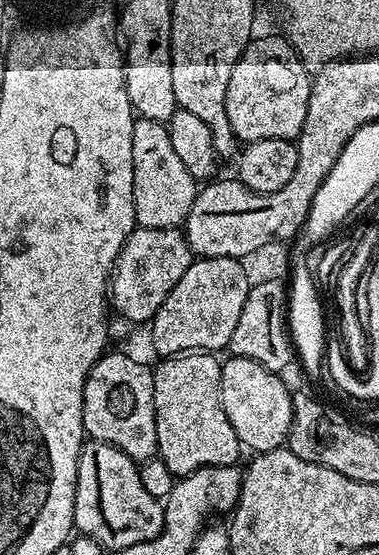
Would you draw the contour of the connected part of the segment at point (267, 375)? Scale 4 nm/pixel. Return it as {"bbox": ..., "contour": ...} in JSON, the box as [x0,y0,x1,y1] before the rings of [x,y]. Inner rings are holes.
{"bbox":[221,356,293,453],"contour":[[[231,356],[222,361],[221,402],[240,445],[252,453],[268,452],[286,445],[293,418],[292,389],[283,385],[283,376],[269,371],[249,358]]]}

